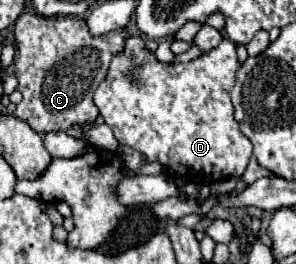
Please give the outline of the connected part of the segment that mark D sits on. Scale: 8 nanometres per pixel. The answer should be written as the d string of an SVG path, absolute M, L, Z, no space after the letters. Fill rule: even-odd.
M130 37L124 53L112 59L106 79L94 93L94 103L120 145L140 151L146 161L160 161L170 173L176 175L174 178L240 177L252 157L252 143L240 133L234 119L234 107L230 103L230 89L234 87L238 67L236 45L228 39L222 39L216 49L190 63L160 63L146 49L142 37Z

